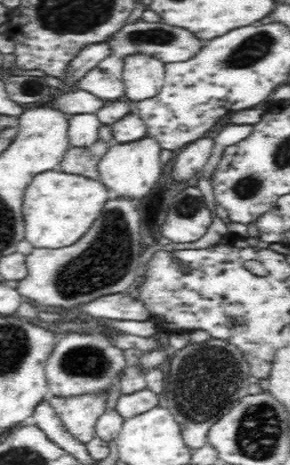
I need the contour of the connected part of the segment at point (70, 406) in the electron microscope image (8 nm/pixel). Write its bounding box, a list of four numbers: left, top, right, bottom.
[48,388,110,444]

